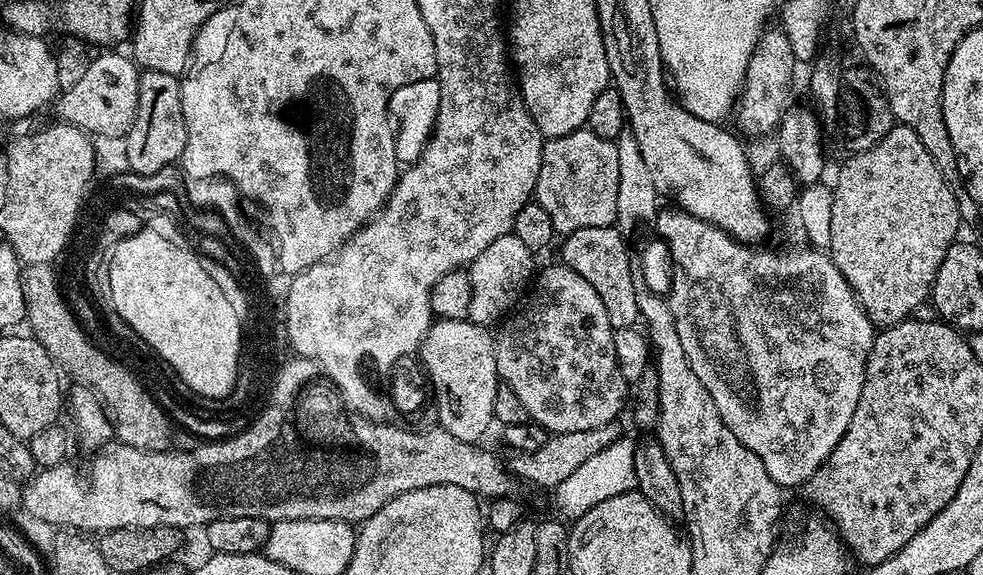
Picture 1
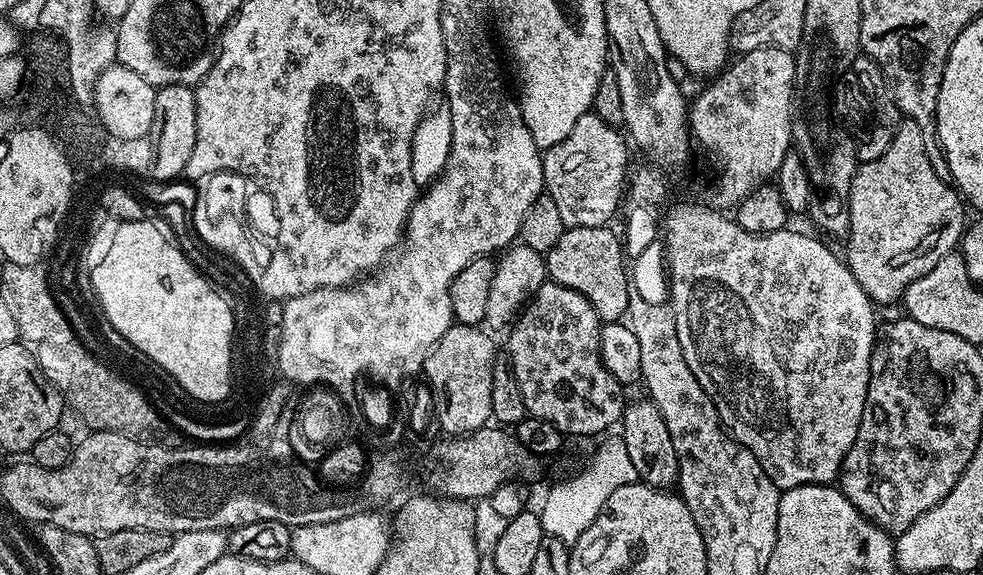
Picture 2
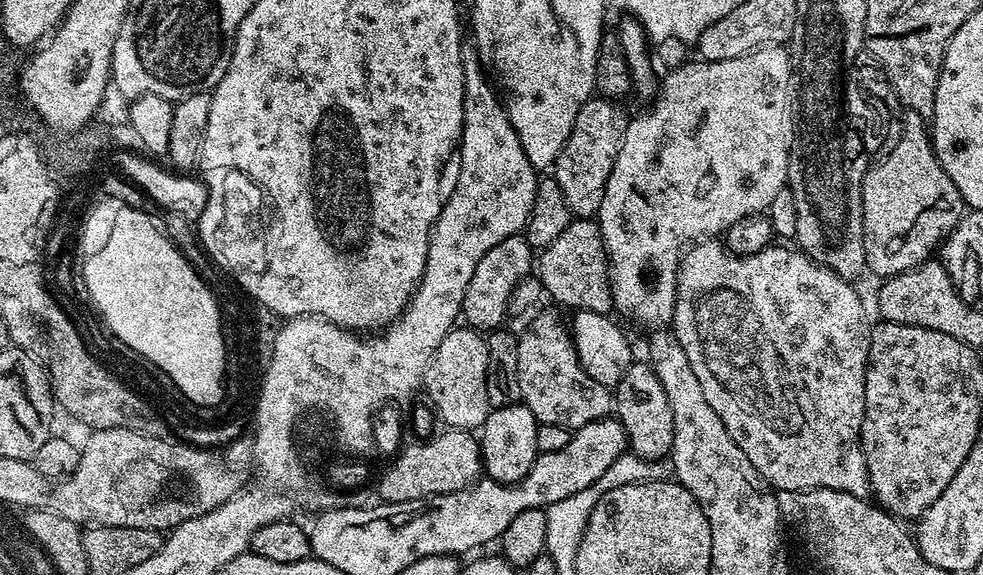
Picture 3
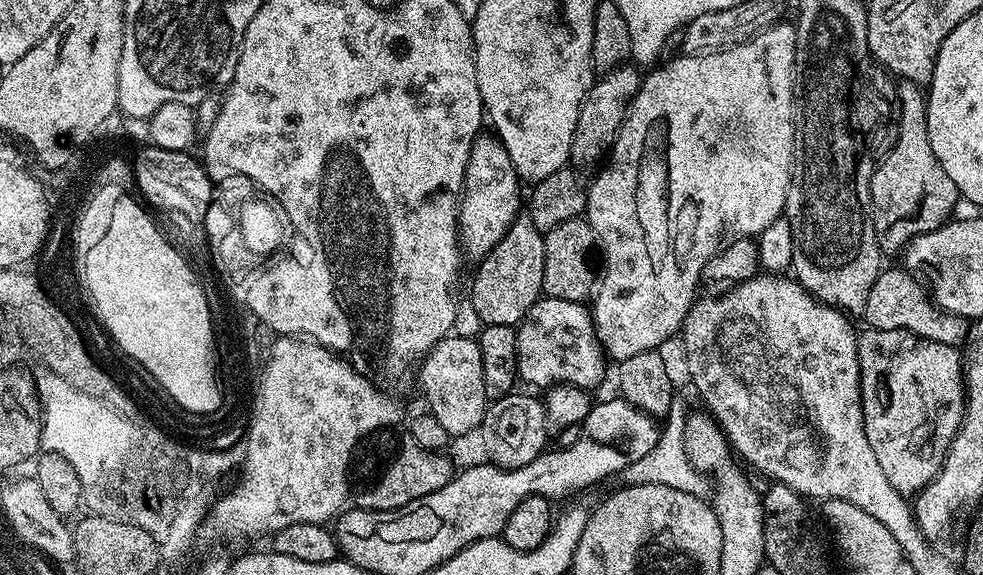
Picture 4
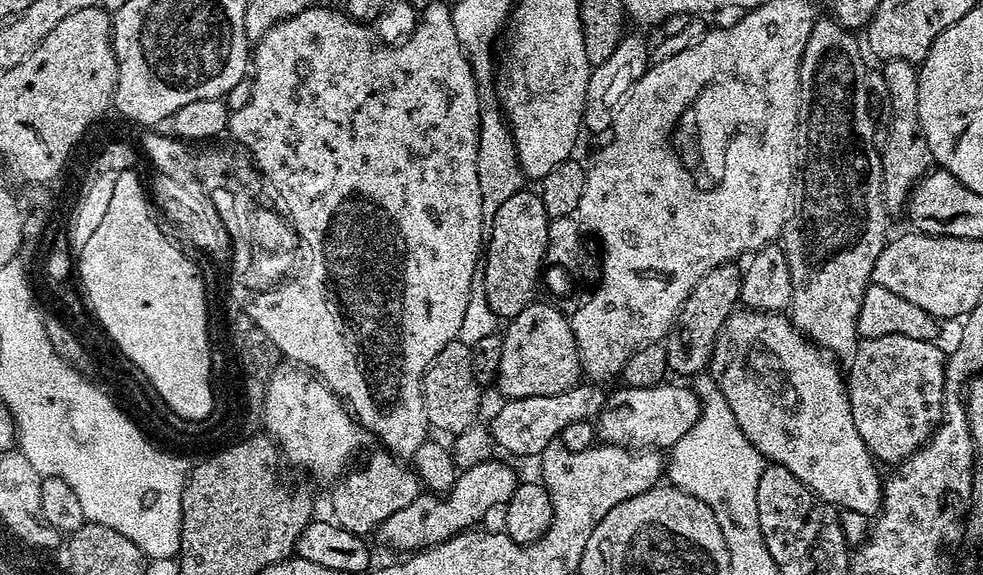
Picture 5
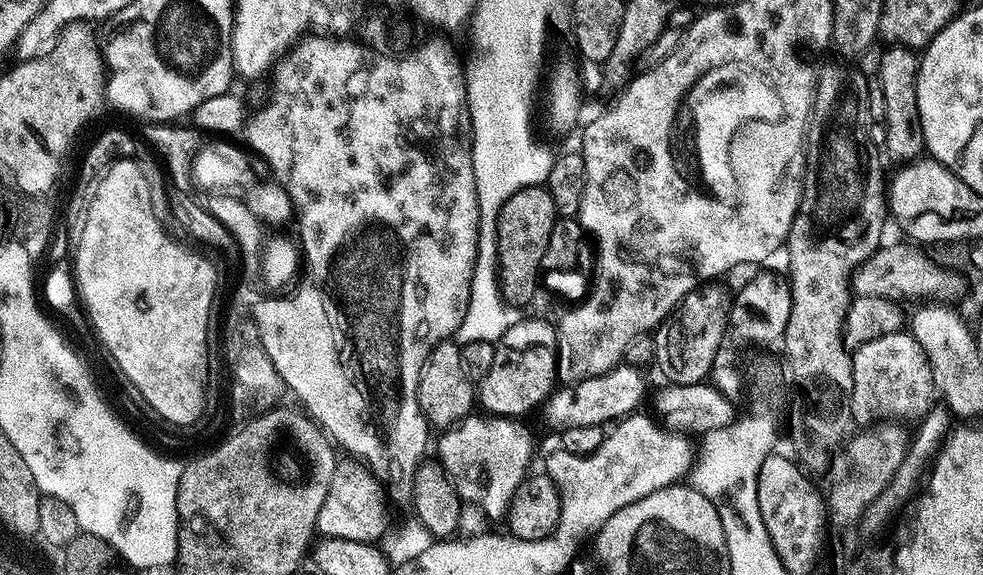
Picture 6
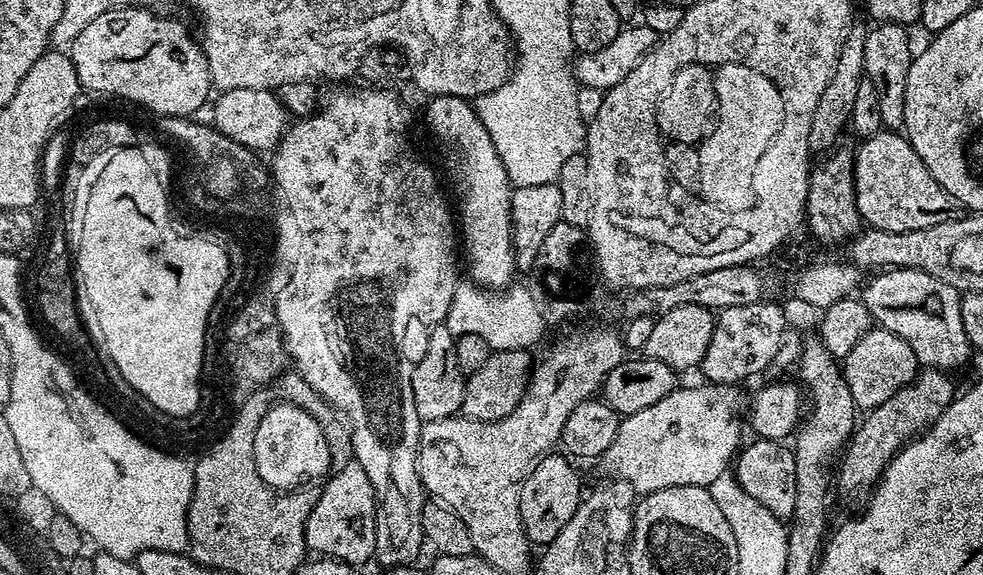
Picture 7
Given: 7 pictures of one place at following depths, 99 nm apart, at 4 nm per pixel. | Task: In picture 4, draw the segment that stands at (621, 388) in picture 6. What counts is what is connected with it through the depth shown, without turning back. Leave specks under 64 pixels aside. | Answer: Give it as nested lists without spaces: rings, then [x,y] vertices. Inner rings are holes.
[[[520,390],[513,391],[511,396],[503,396],[491,401],[485,407],[484,417],[478,429],[478,437],[484,443],[484,452],[489,461],[497,468],[521,468],[526,466],[526,462],[534,462],[540,453],[545,451],[547,440],[550,440],[550,429],[544,420],[544,406],[539,399],[532,396],[523,396]]]

